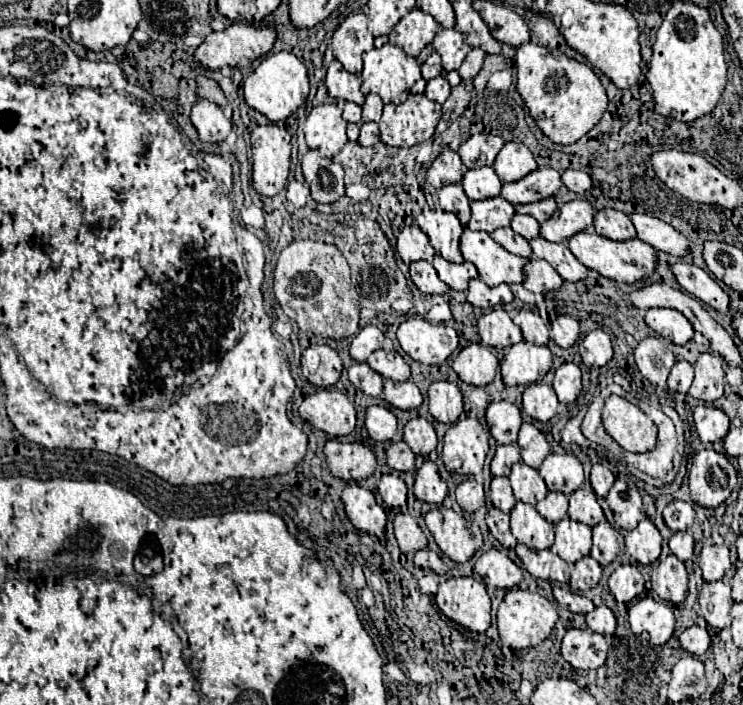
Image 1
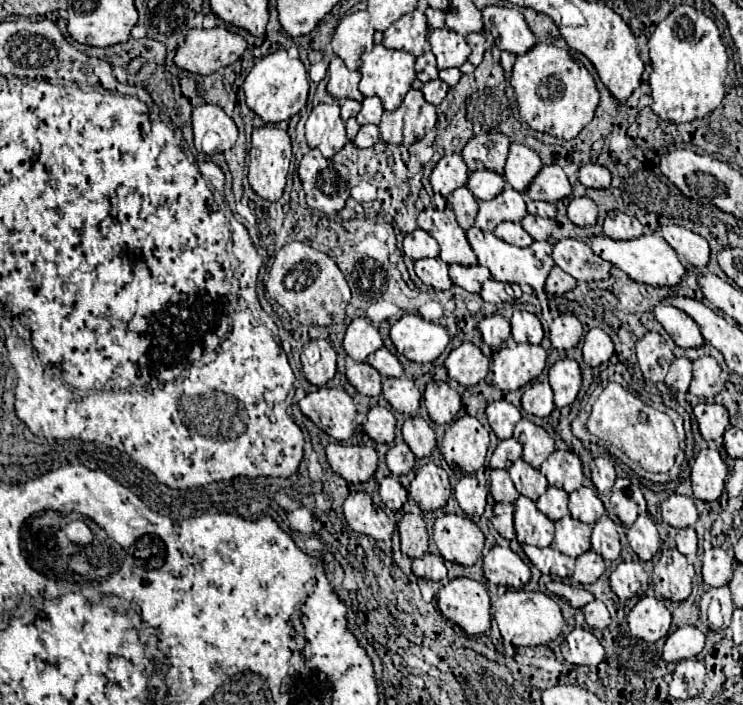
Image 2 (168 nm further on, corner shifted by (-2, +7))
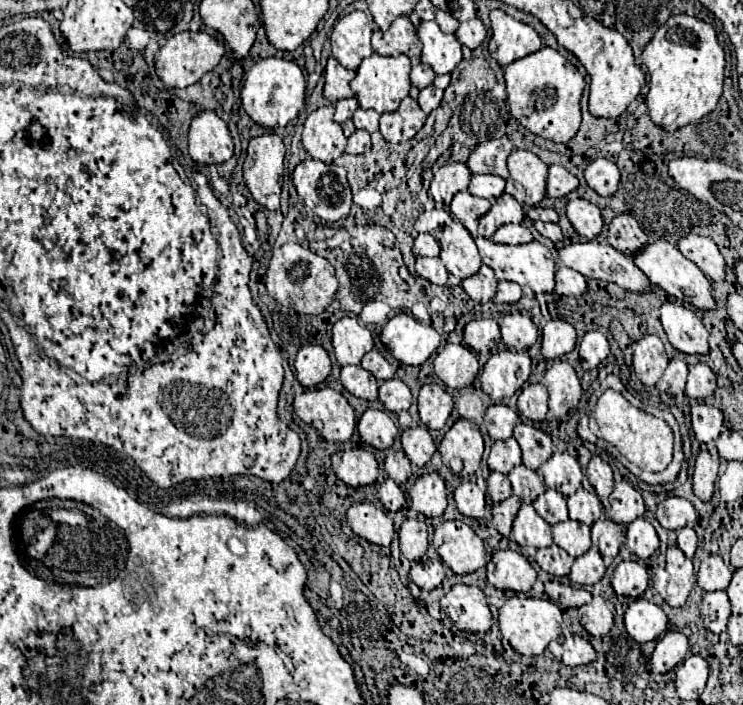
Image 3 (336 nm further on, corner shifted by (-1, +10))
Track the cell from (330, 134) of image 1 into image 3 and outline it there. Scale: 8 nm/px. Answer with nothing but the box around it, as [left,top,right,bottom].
[303,104,347,164]

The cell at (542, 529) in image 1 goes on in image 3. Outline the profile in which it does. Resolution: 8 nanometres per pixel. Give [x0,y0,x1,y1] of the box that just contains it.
[513,504,553,548]

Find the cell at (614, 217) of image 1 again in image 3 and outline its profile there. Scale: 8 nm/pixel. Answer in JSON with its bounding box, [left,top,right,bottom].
[607,214,649,256]

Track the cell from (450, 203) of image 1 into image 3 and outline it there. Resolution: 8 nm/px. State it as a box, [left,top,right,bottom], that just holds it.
[451,190,491,232]

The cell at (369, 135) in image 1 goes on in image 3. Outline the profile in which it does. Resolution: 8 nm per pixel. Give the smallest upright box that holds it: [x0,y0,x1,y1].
[347,130,371,154]

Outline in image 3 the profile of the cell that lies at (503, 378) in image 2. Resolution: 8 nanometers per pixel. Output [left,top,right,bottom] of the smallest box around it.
[481,350,531,400]

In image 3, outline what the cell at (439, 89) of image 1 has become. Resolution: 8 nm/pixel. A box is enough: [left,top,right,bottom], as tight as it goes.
[417,86,443,114]

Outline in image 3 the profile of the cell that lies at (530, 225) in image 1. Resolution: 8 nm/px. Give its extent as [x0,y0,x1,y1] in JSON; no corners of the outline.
[533,220,563,242]

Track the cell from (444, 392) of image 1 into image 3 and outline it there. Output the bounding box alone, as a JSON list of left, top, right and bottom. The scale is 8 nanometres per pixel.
[417,384,453,430]

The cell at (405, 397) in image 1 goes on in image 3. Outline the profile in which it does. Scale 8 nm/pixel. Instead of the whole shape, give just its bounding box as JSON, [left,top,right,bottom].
[379,376,413,412]

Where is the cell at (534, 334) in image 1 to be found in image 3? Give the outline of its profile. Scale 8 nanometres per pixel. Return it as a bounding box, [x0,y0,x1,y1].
[501,310,539,350]

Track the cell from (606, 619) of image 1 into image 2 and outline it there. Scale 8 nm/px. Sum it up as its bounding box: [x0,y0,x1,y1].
[582,599,610,629]

